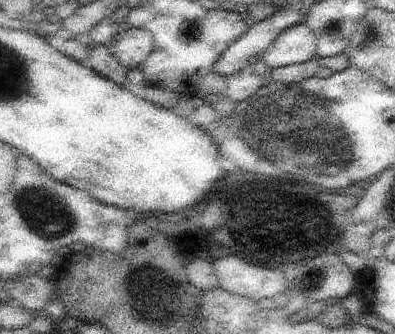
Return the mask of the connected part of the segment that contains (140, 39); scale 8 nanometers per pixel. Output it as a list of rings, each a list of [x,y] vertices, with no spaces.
[[[128,28],[120,40],[115,41],[111,46],[111,53],[114,58],[129,71],[139,67],[150,56],[154,46],[153,36],[150,32]]]

